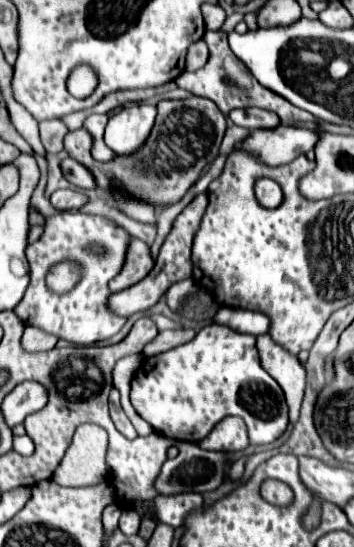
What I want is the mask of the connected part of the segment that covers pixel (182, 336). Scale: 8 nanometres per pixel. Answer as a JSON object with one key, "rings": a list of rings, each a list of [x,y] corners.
{"rings":[[[180,328],[180,330],[162,330],[162,332],[158,332],[158,336],[154,340],[150,340],[144,346],[142,354],[146,354],[148,358],[156,356],[156,354],[166,352],[170,348],[176,348],[176,346],[180,346],[184,342],[190,342],[194,338],[194,334],[196,332],[192,328],[188,328],[188,330],[184,330],[184,328]]]}

